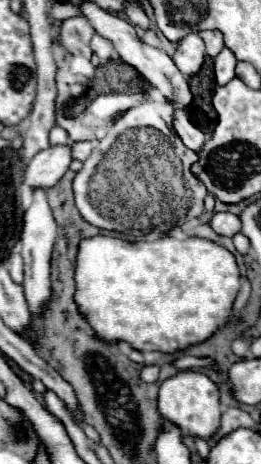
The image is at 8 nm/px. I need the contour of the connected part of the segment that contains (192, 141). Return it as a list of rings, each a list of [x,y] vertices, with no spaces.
[[[182,110],[174,112],[174,128],[176,128],[176,134],[184,140],[184,144],[192,150],[202,150],[202,146],[208,140],[208,134],[200,130],[190,118],[186,118]]]

